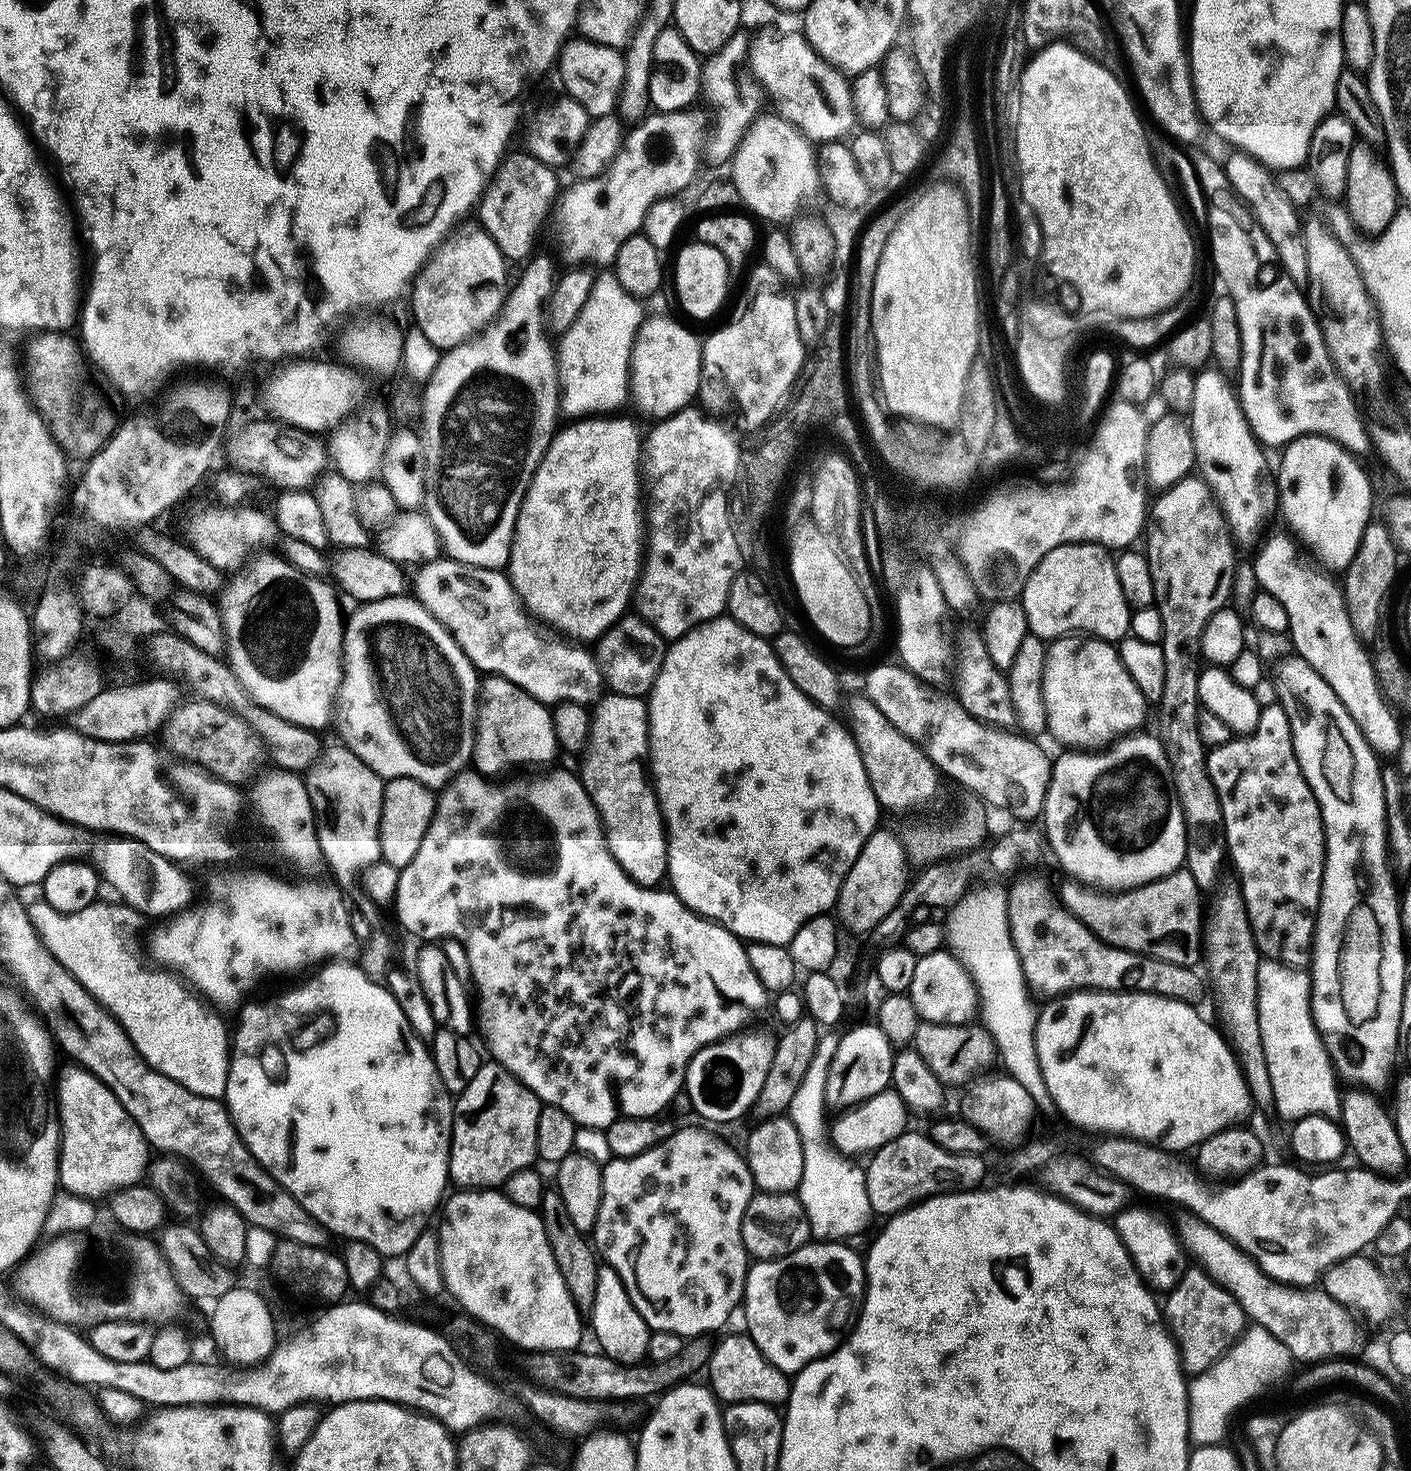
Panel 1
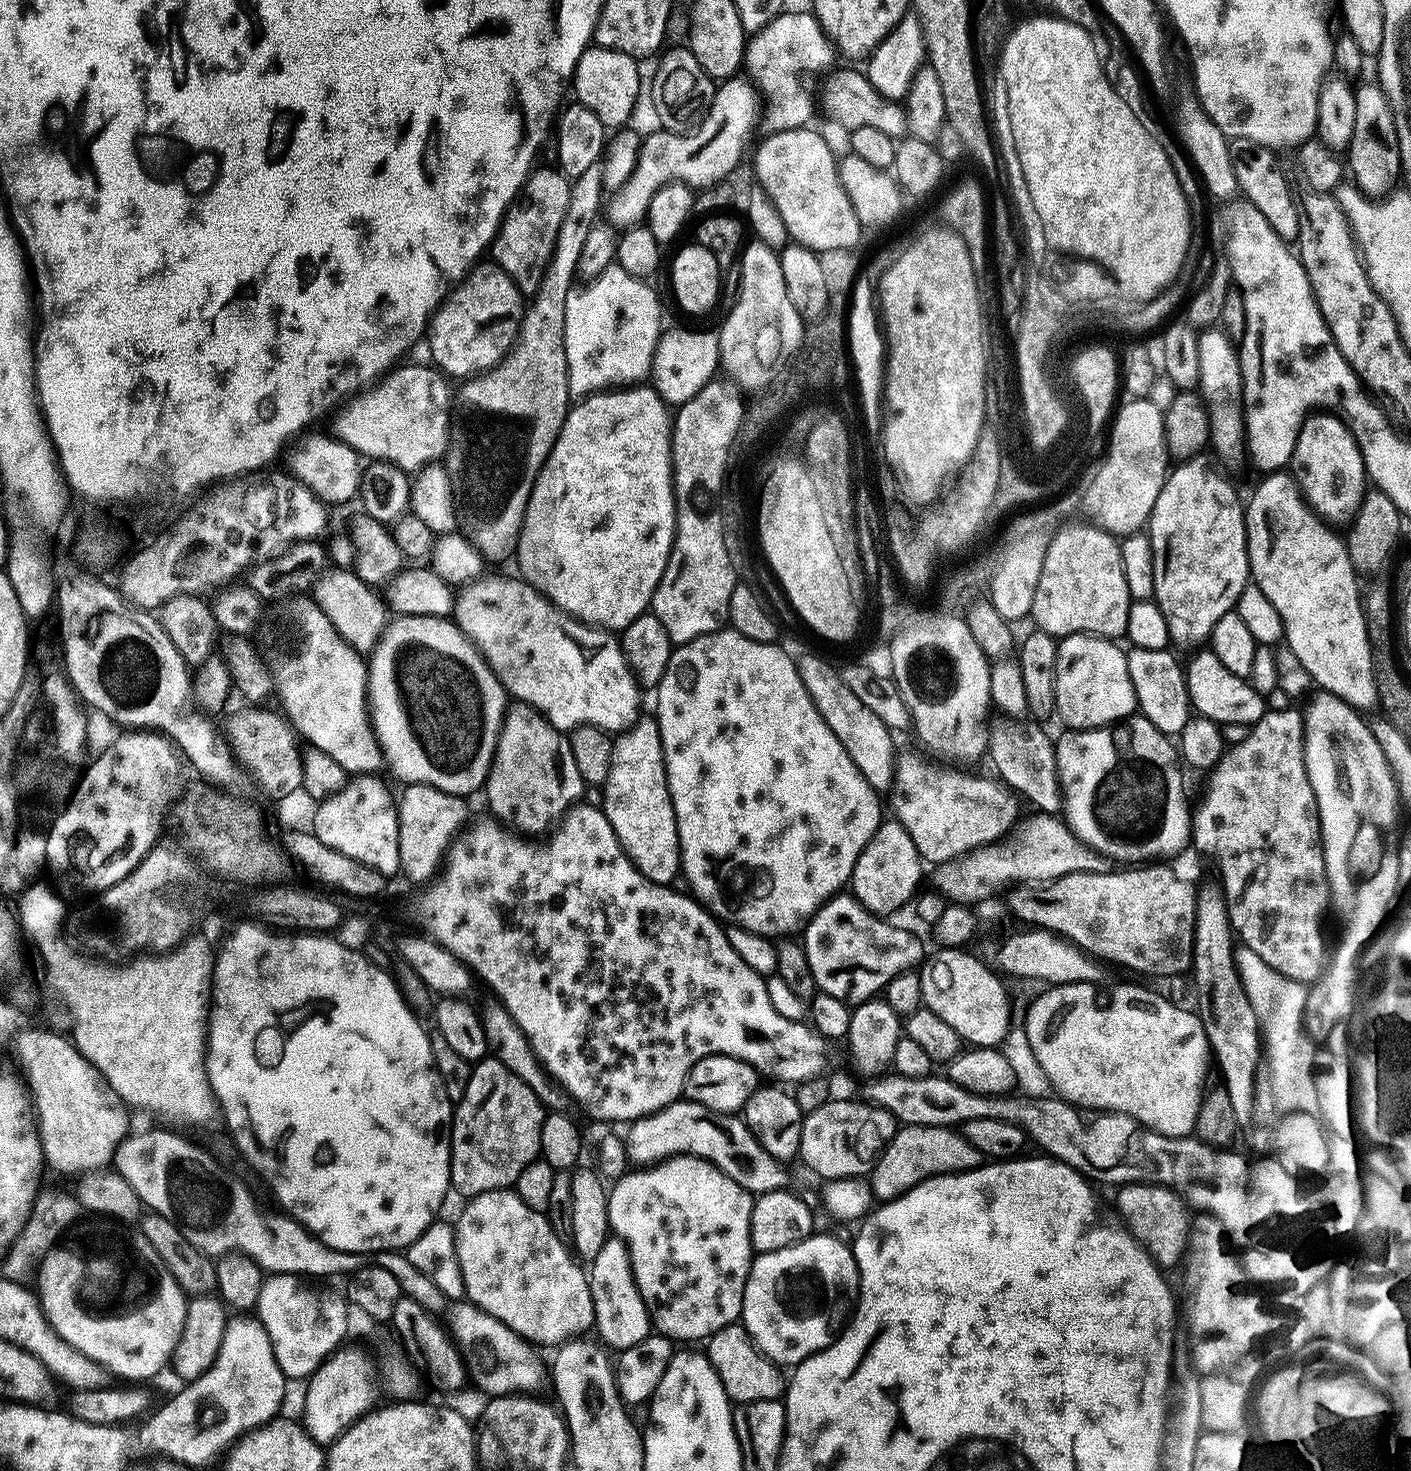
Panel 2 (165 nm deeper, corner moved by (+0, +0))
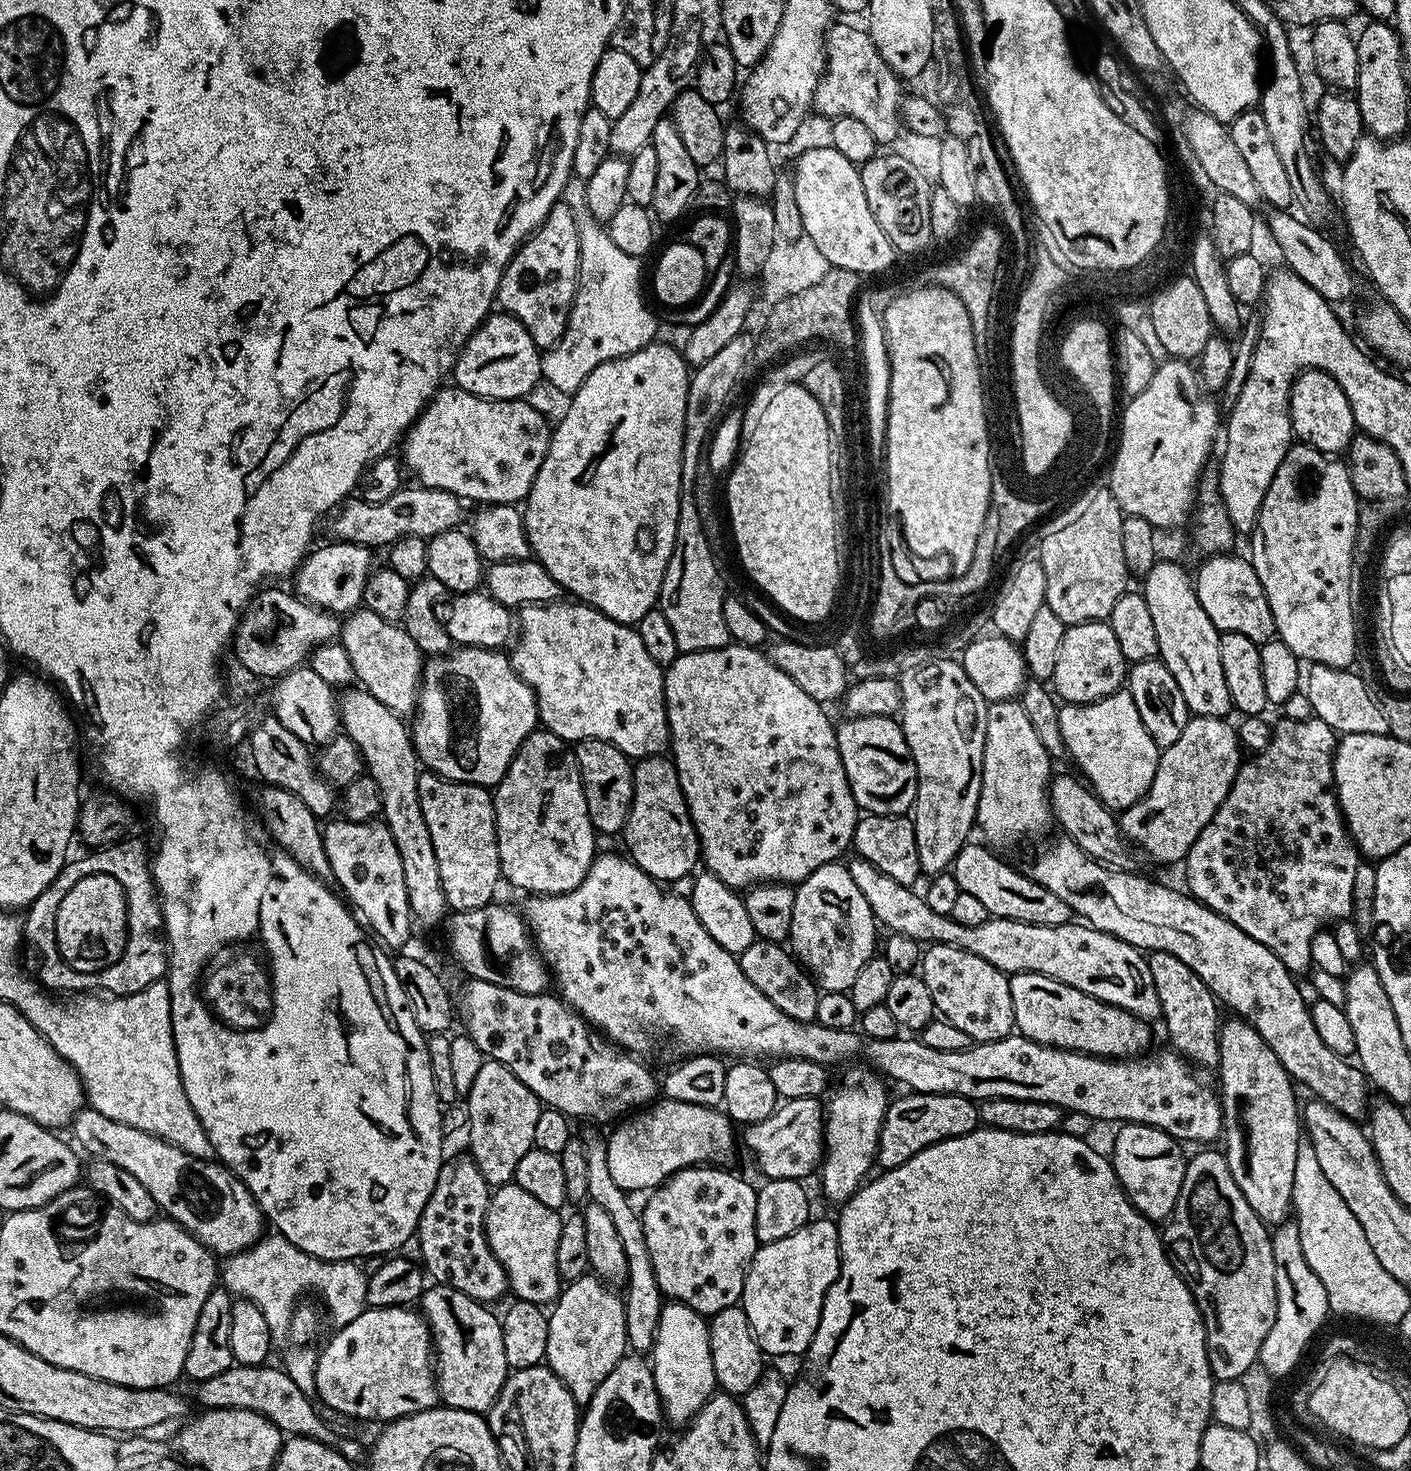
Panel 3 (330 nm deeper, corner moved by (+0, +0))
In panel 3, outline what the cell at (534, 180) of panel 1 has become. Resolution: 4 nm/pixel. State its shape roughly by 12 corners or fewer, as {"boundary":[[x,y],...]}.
{"boundary":[[558,202],[517,248],[499,307],[541,350],[562,338],[580,239]]}

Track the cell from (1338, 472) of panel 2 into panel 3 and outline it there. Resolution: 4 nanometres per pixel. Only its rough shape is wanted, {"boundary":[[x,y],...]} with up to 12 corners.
{"boundary":[[1309,370],[1292,384],[1295,439],[1343,453],[1358,432],[1342,386]]}

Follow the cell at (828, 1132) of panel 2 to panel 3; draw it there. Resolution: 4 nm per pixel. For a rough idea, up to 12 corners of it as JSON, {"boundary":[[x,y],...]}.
{"boundary":[[781,1103],[743,1129],[770,1180],[803,1181],[824,1152],[825,1109]]}

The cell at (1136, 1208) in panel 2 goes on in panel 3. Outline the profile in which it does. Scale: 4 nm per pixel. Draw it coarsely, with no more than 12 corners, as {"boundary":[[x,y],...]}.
{"boundary":[[1152,1124],[1119,1125],[1110,1159],[1137,1212],[1167,1221],[1186,1155]]}

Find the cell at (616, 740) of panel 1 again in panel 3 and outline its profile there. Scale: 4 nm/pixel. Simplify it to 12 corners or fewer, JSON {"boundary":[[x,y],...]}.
{"boundary":[[676,765],[632,770],[622,839],[657,882],[693,875],[700,839]]}

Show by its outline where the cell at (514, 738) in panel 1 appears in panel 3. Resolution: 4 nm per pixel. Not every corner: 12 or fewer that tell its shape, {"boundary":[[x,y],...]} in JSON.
{"boundary":[[530,733],[494,788],[500,875],[586,878],[598,833],[575,751]]}

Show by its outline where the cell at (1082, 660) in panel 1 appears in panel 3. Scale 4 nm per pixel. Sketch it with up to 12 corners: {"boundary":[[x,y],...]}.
{"boundary":[[1111,623],[1065,627],[1050,681],[1064,704],[1121,691]]}

